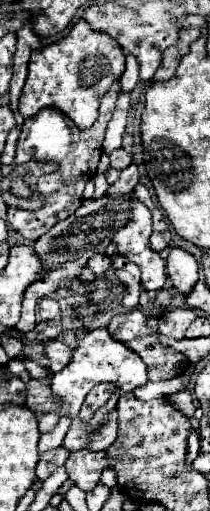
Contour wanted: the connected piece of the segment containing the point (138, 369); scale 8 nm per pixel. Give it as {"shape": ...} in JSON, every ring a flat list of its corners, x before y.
{"shape":[[93,330,93,332,89,332,79,342,79,346,75,348,69,366,65,366,65,370,61,370,61,372,57,372,53,376,51,388,53,388,53,394,63,400,63,406,57,412,51,412,51,414,41,416,41,420,39,420,39,432,43,434,43,432,53,430,57,426,61,414,65,414,71,420,71,426,69,426,69,432,63,438,63,448,67,448,70,452,81,450,81,448,89,448,93,432,99,432,99,428,97,428,99,426,99,420,95,416,93,418,93,424,81,424,79,422,79,408,81,408,87,392,95,384,99,384,99,382,113,382,121,392,135,390,135,388,145,386,149,382,149,378,147,378,147,366,139,358,139,354,133,352,133,350,129,350,123,342,113,340,107,334,107,330]]}

